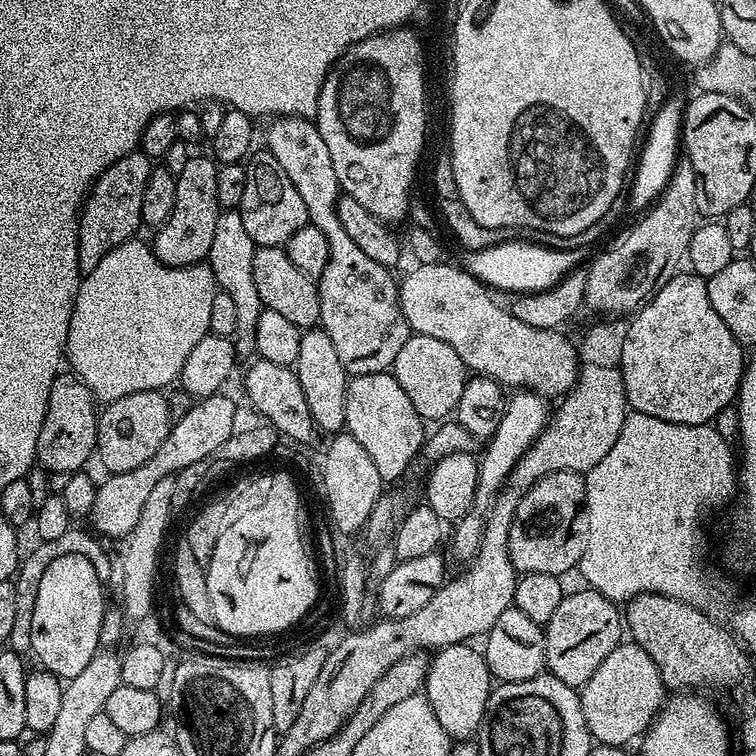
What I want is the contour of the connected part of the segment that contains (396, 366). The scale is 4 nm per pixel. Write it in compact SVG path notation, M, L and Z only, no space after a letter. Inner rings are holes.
M419 334L409 335L406 346L398 350L398 358L394 358L390 371L398 386L406 390L406 398L414 402L414 410L425 422L440 422L455 413L458 398L462 398L464 384L470 375L454 346L445 340Z

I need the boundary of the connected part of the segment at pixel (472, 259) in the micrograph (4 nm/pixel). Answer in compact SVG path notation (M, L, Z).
M588 247L568 251L551 248L549 252L540 252L538 248L496 248L496 252L482 252L480 256L468 256L468 260L461 263L461 267L491 289L514 290L513 293L523 294L552 288L572 269L583 265L591 254L592 250Z

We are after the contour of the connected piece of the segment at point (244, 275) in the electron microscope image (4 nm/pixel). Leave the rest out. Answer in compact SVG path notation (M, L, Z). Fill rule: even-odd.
M221 211L218 222L214 226L214 242L210 242L210 254L206 262L212 267L217 289L230 294L234 307L237 308L238 326L234 343L237 353L240 354L256 352L255 328L258 326L262 311L258 290L254 286L254 254L257 247L250 234L246 234L246 225L242 222L240 211Z

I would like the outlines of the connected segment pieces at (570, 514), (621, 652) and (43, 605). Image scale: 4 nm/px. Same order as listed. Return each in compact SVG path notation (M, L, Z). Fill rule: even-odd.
M548 472L532 488L528 488L521 495L518 506L514 510L514 518L510 522L508 535L508 549L510 562L515 566L517 573L533 572L534 574L550 574L563 577L577 567L580 562L582 544L579 539L571 540L568 531L576 520L576 512L581 511L584 503L584 476L579 472Z
M622 642L610 650L602 666L590 674L579 693L582 718L586 718L586 726L593 741L597 745L615 748L624 748L631 740L639 741L660 713L666 699L662 674L654 658L650 658L642 646L631 642Z
M66 554L50 562L43 571L42 580L35 582L36 597L30 600L33 608L30 622L30 638L27 647L32 648L41 669L52 672L67 682L82 673L102 645L99 631L102 629L105 585L95 574L94 566L82 554Z

